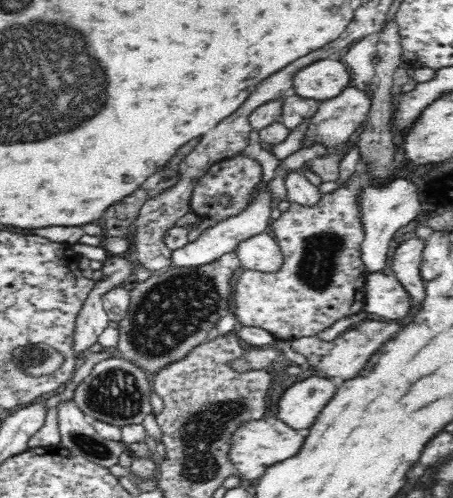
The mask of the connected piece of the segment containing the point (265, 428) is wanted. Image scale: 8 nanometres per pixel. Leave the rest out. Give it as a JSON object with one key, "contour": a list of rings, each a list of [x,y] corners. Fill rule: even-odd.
{"contour":[[[277,417],[262,418],[260,420],[250,420],[244,422],[232,436],[232,448],[230,448],[230,459],[238,469],[238,476],[245,481],[256,482],[260,479],[265,470],[273,464],[292,458],[300,452],[304,440],[306,440],[307,430],[297,431],[288,426]]]}

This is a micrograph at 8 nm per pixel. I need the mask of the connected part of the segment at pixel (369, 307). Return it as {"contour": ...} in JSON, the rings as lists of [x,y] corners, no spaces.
{"contour":[[[383,272],[368,273],[363,290],[366,312],[398,321],[410,314],[410,295],[396,277]]]}

